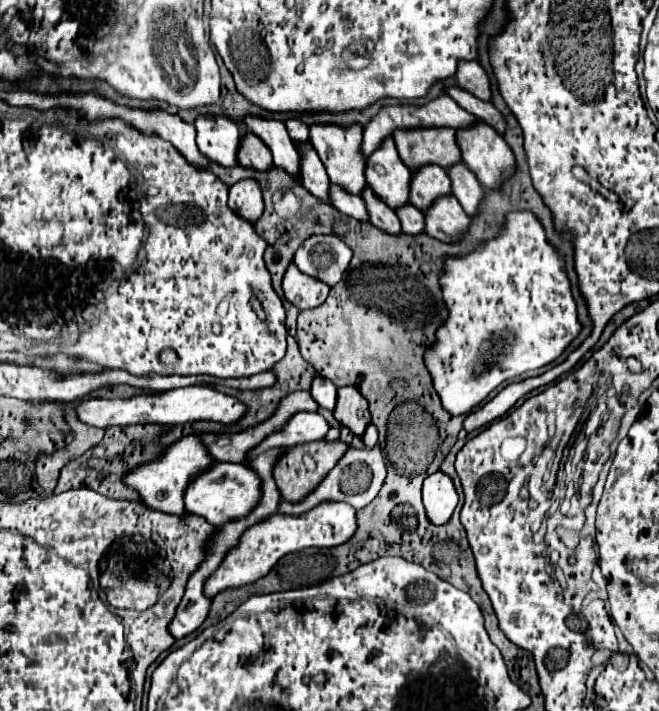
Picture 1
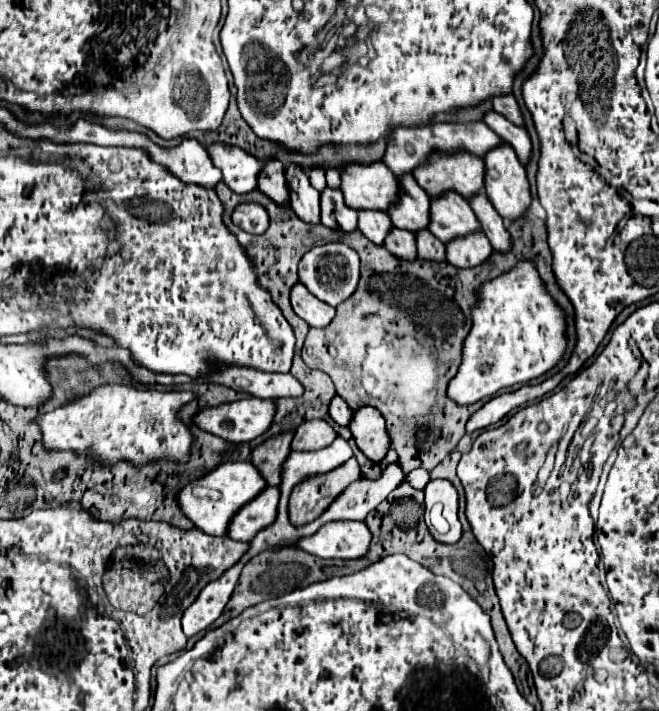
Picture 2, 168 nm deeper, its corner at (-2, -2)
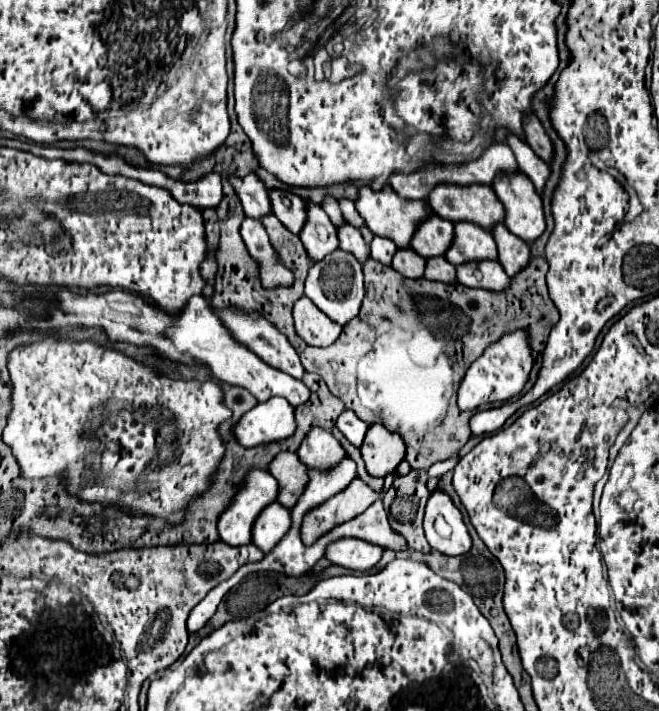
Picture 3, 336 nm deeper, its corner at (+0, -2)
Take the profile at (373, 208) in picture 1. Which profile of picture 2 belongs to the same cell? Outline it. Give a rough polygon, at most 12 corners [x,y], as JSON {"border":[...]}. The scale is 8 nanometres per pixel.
{"border":[[392,227],[384,247],[400,259],[416,259],[412,231]]}

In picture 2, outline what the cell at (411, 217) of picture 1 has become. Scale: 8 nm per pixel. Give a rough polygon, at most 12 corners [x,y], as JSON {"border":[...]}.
{"border":[[428,229],[416,231],[418,257],[444,261],[444,243]]}

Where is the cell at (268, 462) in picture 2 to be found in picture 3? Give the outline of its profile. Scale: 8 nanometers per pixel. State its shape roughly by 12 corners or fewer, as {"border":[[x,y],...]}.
{"border":[[280,453],[270,473],[280,483],[278,501],[292,509],[308,485],[296,453]]}

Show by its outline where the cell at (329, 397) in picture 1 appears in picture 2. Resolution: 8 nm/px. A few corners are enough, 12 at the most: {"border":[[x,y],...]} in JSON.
{"border":[[340,395],[330,401],[330,417],[338,425],[348,425],[352,409]]}

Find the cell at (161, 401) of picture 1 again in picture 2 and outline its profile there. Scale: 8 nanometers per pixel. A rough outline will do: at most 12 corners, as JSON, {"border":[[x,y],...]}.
{"border":[[248,397],[204,407],[202,431],[248,443],[270,427],[274,401]]}

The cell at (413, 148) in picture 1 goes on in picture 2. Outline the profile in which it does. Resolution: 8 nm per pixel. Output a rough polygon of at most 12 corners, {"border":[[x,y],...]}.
{"border":[[434,155],[414,179],[430,197],[484,187],[484,161]]}

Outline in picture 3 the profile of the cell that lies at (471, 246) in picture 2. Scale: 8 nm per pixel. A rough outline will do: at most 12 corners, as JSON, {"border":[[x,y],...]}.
{"border":[[498,261],[458,265],[472,289],[506,291],[510,277]]}

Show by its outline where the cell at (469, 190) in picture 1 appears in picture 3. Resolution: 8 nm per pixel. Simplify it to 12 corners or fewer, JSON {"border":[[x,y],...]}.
{"border":[[504,225],[494,231],[498,261],[518,275],[530,261],[530,247]]}

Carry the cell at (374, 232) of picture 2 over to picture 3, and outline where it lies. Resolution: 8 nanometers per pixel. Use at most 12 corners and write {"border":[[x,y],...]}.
{"border":[[374,237],[372,259],[392,265],[396,245],[390,239]]}

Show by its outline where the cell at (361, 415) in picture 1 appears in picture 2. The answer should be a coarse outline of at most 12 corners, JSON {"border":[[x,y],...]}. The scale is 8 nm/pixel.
{"border":[[370,405],[348,427],[358,449],[380,463],[390,449],[384,417]]}

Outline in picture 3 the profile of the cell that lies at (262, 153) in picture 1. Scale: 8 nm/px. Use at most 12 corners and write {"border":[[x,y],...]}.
{"border":[[270,191],[272,211],[298,235],[308,219],[306,201],[290,191]]}

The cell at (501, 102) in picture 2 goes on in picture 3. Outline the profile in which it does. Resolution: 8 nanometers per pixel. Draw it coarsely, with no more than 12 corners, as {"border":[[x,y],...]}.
{"border":[[538,117],[524,119],[532,151],[546,163],[554,159],[552,139]]}

